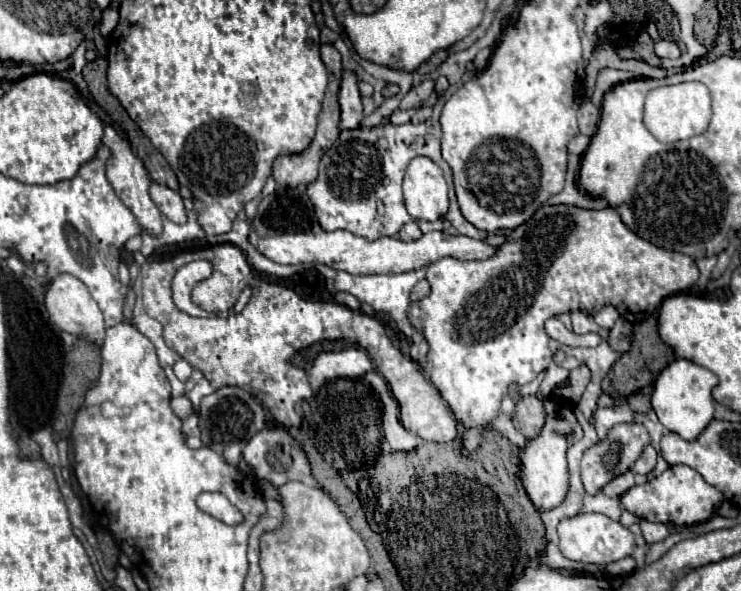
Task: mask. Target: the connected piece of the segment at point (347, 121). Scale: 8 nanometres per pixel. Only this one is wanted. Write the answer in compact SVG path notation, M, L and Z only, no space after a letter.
M351 71L343 73L339 91L340 128L357 129L363 119L363 105L361 95L357 89L357 77Z

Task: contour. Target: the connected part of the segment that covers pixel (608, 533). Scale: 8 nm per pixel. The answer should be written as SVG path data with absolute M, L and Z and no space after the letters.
M579 513L577 517L561 521L557 531L559 531L561 553L573 561L607 565L631 555L635 549L635 535L627 527L623 527L619 521L611 521L609 517L599 513Z

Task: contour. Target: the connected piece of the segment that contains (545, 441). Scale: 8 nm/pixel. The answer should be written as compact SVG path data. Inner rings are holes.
M545 399L545 411L547 411L547 421L545 429L541 431L539 437L531 439L527 447L521 451L521 481L525 485L525 491L533 505L543 511L551 511L557 505L563 503L567 491L569 491L569 469L567 469L567 449L575 441L583 437L583 431L579 423L575 421L575 415L569 405L557 401L557 399Z

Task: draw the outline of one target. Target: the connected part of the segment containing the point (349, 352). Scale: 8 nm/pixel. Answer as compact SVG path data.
M343 349L333 353L317 355L311 371L309 381L313 389L319 389L323 383L337 379L337 377L363 377L365 373L373 371L373 361L365 349Z

